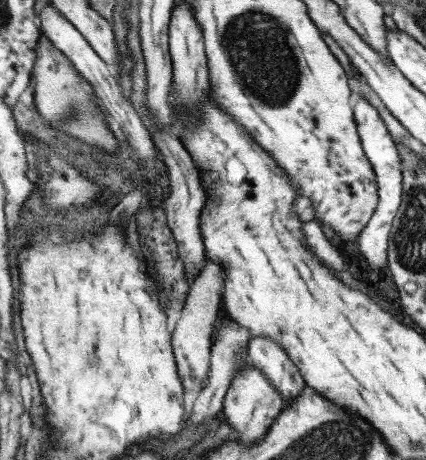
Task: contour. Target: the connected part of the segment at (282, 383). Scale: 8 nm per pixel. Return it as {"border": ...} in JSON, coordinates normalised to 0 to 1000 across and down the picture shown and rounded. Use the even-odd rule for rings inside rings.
{"border":[[[613,728],[594,733],[585,739],[582,774],[592,791],[608,798],[641,841],[664,859],[664,885],[716,841],[716,824],[702,815],[697,793],[646,737]]]}

